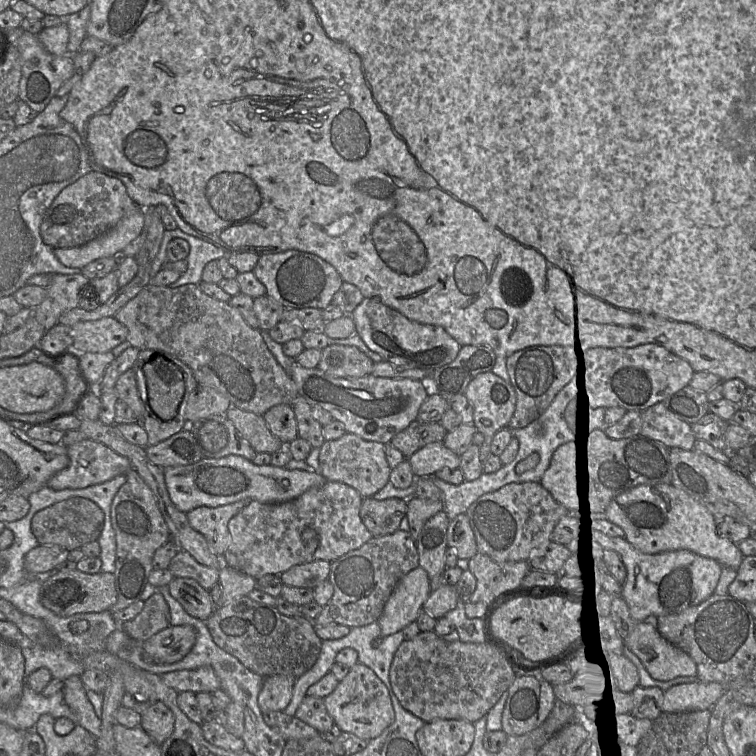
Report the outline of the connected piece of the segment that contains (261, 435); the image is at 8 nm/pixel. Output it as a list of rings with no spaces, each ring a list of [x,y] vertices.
[[[230,407],[225,416],[257,453],[273,454],[286,448],[286,444],[270,431],[262,415]]]

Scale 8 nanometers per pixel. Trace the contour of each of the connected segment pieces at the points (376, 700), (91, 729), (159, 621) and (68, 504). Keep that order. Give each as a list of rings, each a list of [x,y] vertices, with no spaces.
[[[361,663],[350,667],[348,674],[323,701],[339,729],[365,741],[371,741],[381,735],[395,720],[391,696],[386,685],[373,670]]]
[[[71,676],[64,682],[65,703],[77,715],[79,725],[96,739],[100,736],[101,719],[95,713],[86,691],[80,676]]]
[[[154,593],[144,601],[142,611],[121,625],[132,639],[144,642],[170,625],[170,610],[163,595]]]
[[[71,497],[46,507],[31,519],[31,530],[41,545],[58,545],[67,551],[80,549],[86,543],[97,541],[104,525],[104,512],[93,501]]]

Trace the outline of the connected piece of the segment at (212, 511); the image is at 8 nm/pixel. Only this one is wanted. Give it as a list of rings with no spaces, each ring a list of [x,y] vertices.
[[[250,500],[218,507],[196,507],[186,513],[189,524],[207,540],[212,551],[222,558],[231,543],[228,523]]]

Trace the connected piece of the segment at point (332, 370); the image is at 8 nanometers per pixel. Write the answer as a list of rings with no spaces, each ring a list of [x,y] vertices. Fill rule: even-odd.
[[[330,344],[321,350],[317,368],[335,378],[370,375],[374,362],[355,346]]]

